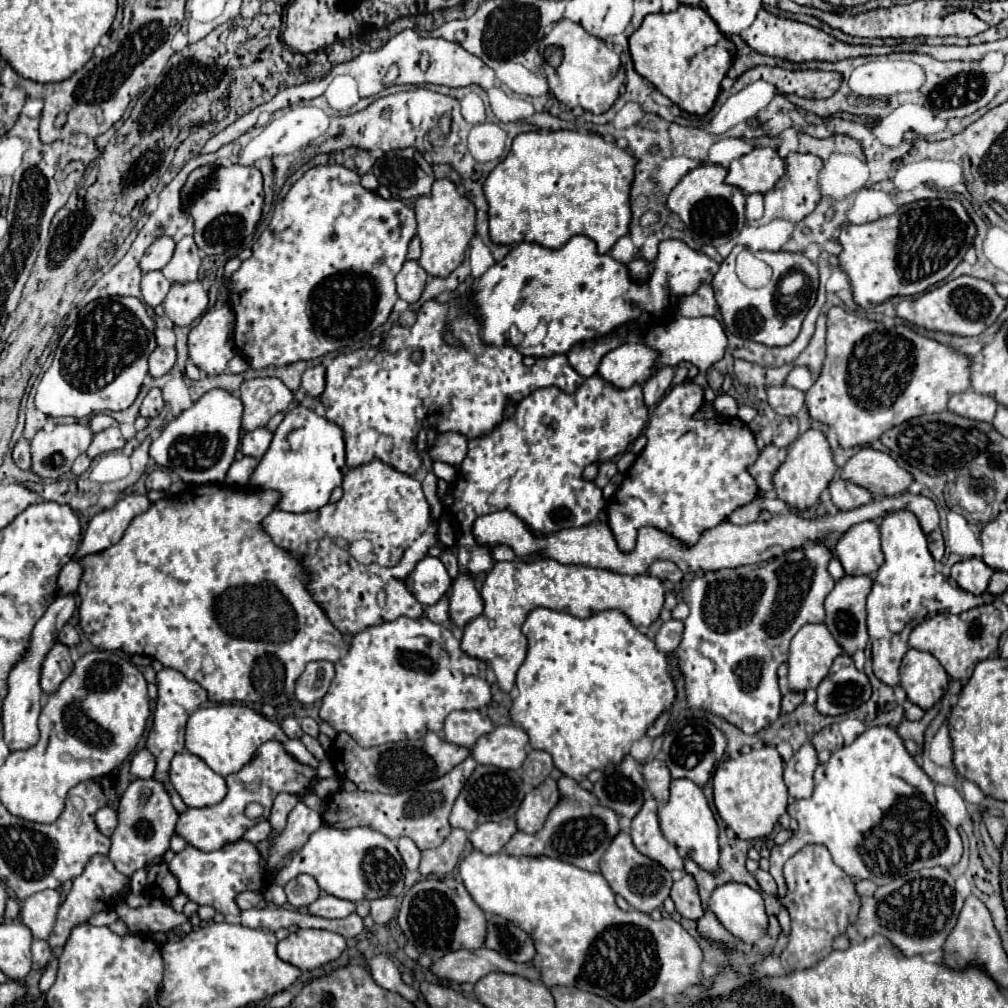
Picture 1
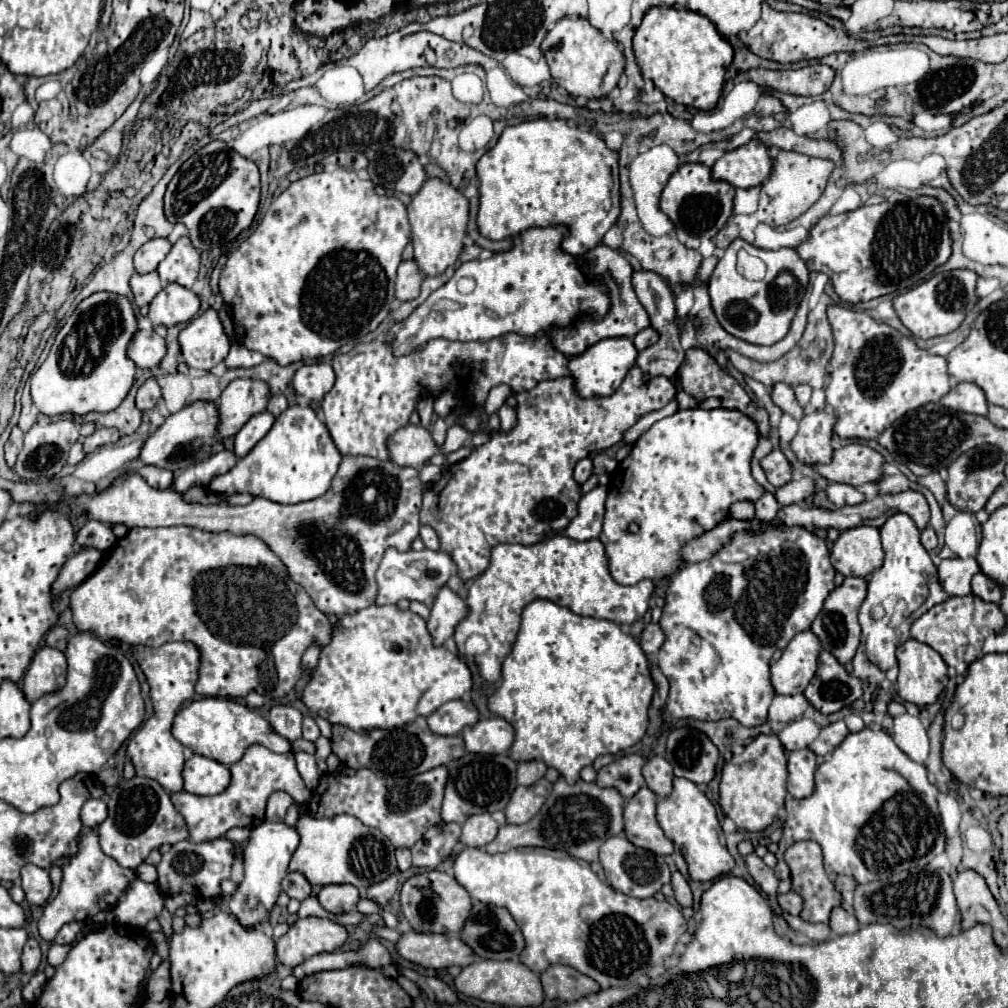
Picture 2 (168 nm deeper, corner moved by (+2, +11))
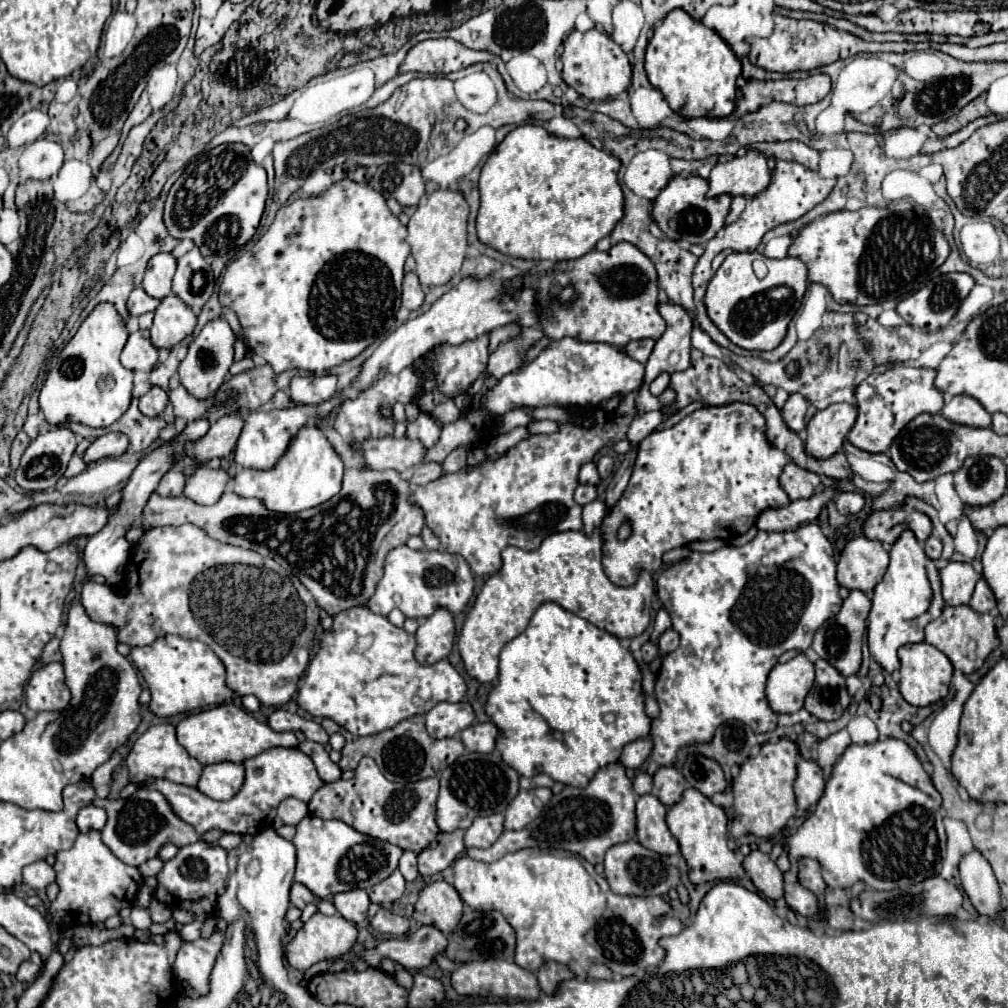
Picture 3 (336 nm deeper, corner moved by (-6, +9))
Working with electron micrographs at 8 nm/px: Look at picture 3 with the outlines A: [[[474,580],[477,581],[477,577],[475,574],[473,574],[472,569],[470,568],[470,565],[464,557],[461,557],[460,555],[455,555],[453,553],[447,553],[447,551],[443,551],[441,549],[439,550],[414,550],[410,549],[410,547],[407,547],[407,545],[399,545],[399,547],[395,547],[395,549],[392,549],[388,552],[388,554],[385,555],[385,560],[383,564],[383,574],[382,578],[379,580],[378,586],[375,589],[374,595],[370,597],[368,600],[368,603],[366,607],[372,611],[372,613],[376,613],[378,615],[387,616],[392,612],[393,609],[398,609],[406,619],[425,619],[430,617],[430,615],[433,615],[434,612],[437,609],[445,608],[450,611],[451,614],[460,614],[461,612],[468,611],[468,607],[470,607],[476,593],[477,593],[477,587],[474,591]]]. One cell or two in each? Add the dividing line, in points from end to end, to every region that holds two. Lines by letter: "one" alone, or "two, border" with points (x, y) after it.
A: one

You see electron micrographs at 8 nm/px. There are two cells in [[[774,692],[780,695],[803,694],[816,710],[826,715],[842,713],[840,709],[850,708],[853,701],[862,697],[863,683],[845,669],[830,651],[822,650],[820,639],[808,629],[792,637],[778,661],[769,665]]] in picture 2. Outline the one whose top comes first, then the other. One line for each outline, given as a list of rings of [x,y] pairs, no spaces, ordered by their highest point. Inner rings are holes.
[[[811,629],[794,635],[780,659],[769,665],[774,692],[780,695],[803,694],[816,675],[821,650],[820,639]]]
[[[821,650],[816,675],[810,680],[806,690],[803,692],[803,695],[805,695],[811,705],[826,715],[840,714],[842,713],[840,712],[842,707],[850,708],[853,701],[861,698],[863,693],[862,681],[852,675],[852,673],[849,673],[845,669],[845,665],[840,663],[834,654],[830,653],[830,651]]]

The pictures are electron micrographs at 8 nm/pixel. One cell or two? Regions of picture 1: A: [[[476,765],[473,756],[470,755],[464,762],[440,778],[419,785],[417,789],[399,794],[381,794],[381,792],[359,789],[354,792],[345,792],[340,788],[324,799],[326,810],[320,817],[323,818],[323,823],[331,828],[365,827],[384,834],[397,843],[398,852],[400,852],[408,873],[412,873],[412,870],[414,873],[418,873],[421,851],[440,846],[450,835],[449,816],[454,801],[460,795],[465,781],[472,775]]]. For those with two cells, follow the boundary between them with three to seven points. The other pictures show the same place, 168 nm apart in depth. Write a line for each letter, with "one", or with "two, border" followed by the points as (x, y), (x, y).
A: two, border (395, 841), (402, 836), (407, 836), (420, 851)

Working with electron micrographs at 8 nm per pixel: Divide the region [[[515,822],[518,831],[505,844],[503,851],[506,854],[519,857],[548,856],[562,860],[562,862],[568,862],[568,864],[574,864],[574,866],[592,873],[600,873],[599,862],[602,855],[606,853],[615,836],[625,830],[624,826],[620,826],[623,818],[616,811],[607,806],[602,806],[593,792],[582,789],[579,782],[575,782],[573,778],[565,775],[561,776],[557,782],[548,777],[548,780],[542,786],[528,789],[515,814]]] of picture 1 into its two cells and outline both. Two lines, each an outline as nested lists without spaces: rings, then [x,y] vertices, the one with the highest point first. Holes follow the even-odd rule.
[[[561,776],[557,781],[557,788],[560,799],[548,814],[544,827],[534,834],[516,831],[503,851],[510,856],[548,856],[574,864],[587,872],[600,873],[599,862],[602,855],[615,836],[625,830],[624,826],[620,826],[623,818],[612,808],[602,806],[593,792],[582,789],[579,782],[569,776]]]
[[[548,777],[548,780],[533,789],[528,789],[527,794],[522,800],[518,811],[515,814],[515,822],[518,831],[528,834],[534,834],[546,823],[548,814],[556,806],[560,794],[557,788],[557,782]]]

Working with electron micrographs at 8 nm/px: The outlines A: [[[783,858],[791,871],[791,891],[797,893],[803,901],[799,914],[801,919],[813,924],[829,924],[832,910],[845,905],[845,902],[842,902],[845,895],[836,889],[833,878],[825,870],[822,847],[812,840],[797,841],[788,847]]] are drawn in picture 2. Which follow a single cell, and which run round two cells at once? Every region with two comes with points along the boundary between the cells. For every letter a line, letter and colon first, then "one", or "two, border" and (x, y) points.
A: one

